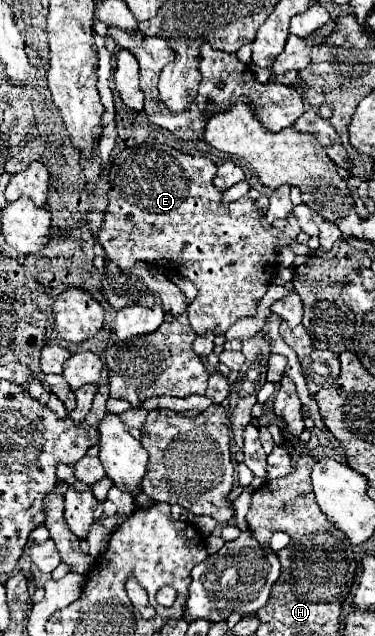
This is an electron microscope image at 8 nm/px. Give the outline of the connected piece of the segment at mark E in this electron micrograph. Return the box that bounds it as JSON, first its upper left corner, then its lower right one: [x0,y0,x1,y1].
[98,135,311,335]

